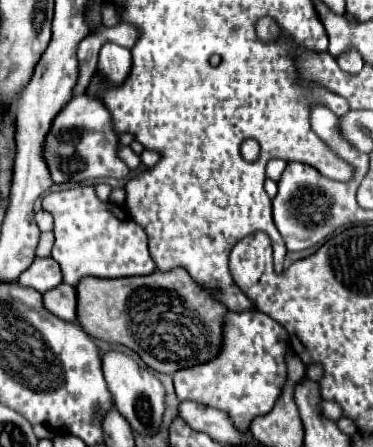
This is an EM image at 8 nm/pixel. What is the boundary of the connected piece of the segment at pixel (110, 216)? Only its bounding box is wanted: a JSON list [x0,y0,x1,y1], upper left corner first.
[42,186,156,284]

